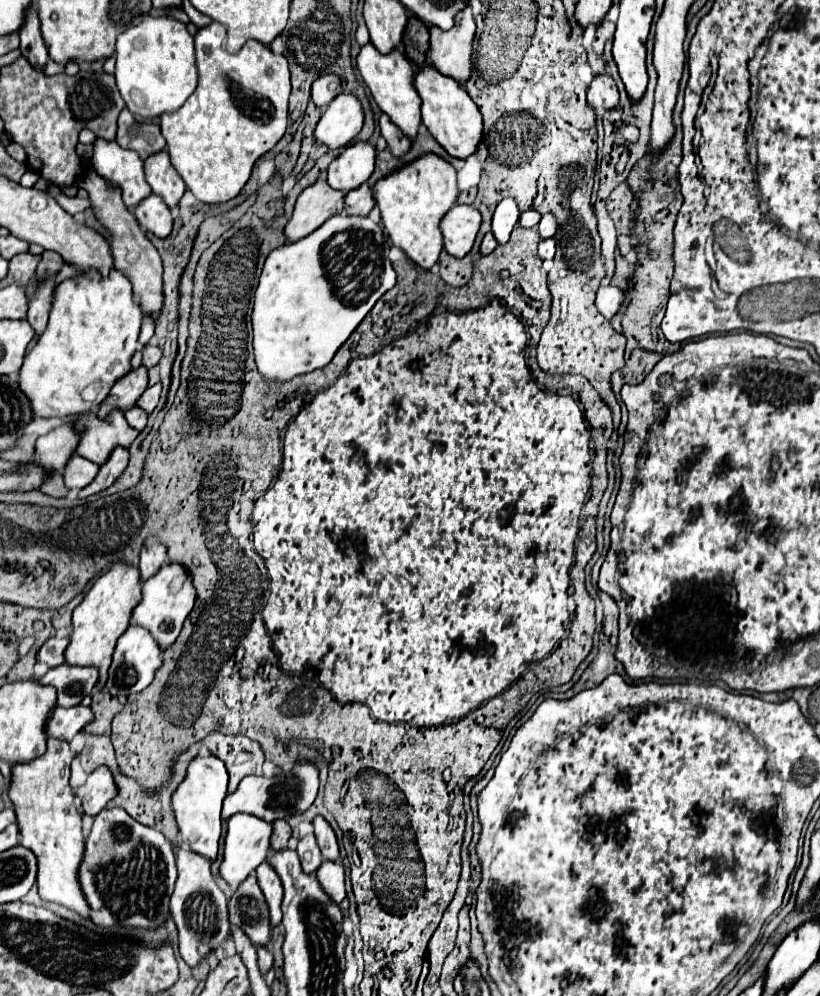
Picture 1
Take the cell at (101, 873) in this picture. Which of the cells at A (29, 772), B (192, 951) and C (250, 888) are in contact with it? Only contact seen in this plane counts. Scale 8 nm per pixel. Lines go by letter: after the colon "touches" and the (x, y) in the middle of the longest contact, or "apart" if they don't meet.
A: touches (80, 882)
B: touches (176, 877)
C: apart

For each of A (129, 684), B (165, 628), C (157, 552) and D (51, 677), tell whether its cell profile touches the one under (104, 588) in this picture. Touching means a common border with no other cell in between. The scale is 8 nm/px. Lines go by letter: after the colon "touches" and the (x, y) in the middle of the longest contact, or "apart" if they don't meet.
A: touches (112, 655)
B: touches (137, 604)
C: touches (139, 573)
D: touches (88, 666)

